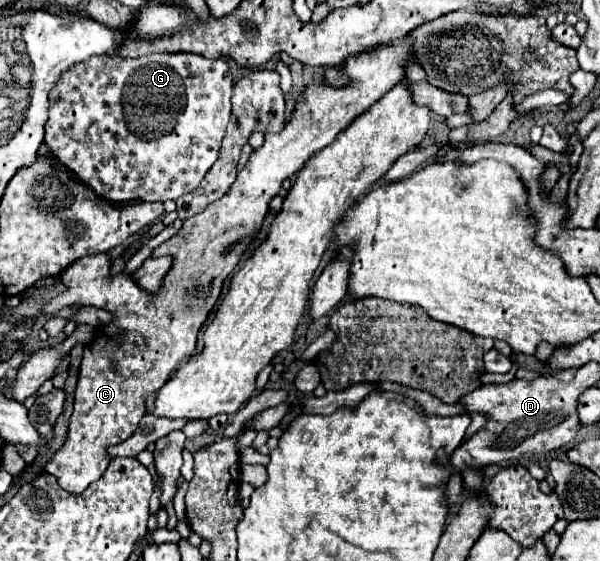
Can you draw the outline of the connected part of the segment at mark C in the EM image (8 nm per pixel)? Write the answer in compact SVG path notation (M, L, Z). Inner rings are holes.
M396 39L364 55L356 55L356 59L348 59L348 63L344 63L352 79L348 87L332 89L320 81L308 85L284 131L266 135L264 145L252 153L228 195L202 213L186 219L172 239L154 249L152 257L174 255L174 265L162 281L160 293L150 295L140 291L134 279L124 273L108 277L108 255L82 257L60 273L68 291L50 299L42 315L50 317L60 311L62 305L74 303L100 307L114 315L110 325L96 329L94 341L84 349L68 437L44 467L46 473L58 479L62 489L68 493L82 493L92 481L100 479L110 463L106 447L126 441L138 429L146 413L146 397L168 381L178 363L194 355L198 331L214 309L224 279L234 271L242 253L256 237L272 197L282 189L282 181L298 173L316 151L330 145L358 115L398 85L400 79L404 79L404 63L408 59L412 59L410 39Z

